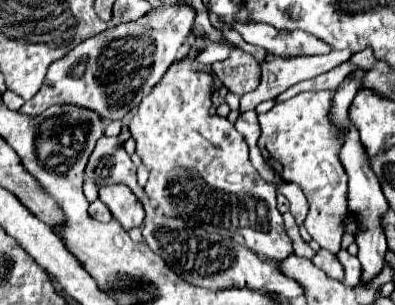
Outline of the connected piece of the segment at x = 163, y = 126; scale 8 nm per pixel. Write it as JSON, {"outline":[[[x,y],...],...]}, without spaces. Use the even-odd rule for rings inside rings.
{"outline":[[[199,35],[187,57],[171,63],[163,79],[145,95],[131,117],[129,131],[137,141],[137,155],[143,165],[149,169],[149,181],[145,185],[145,193],[153,205],[159,207],[159,213],[165,217],[177,217],[185,223],[193,223],[195,227],[205,229],[207,233],[217,233],[223,237],[243,235],[247,247],[255,253],[263,253],[273,261],[285,259],[293,247],[291,239],[283,231],[281,213],[275,207],[275,185],[261,179],[255,167],[249,161],[249,149],[241,133],[219,115],[211,115],[211,95],[213,95],[213,75],[201,71],[195,63],[195,51],[203,51],[203,43],[207,43],[205,35]]]}

